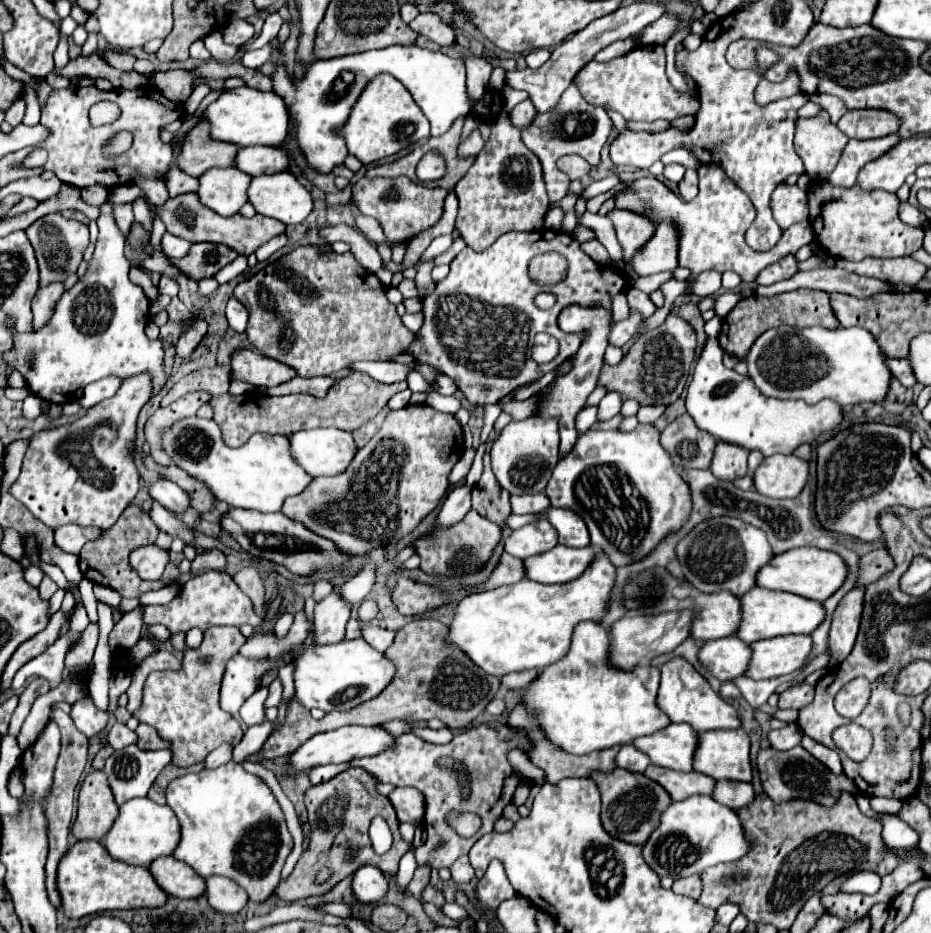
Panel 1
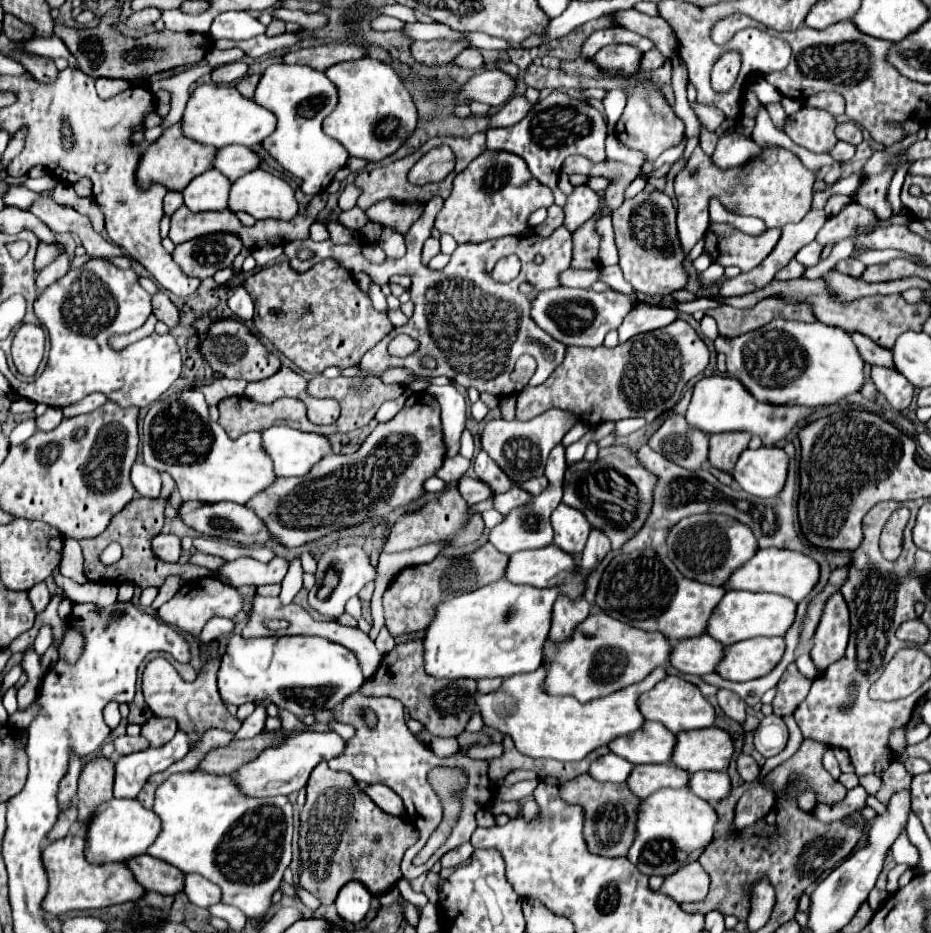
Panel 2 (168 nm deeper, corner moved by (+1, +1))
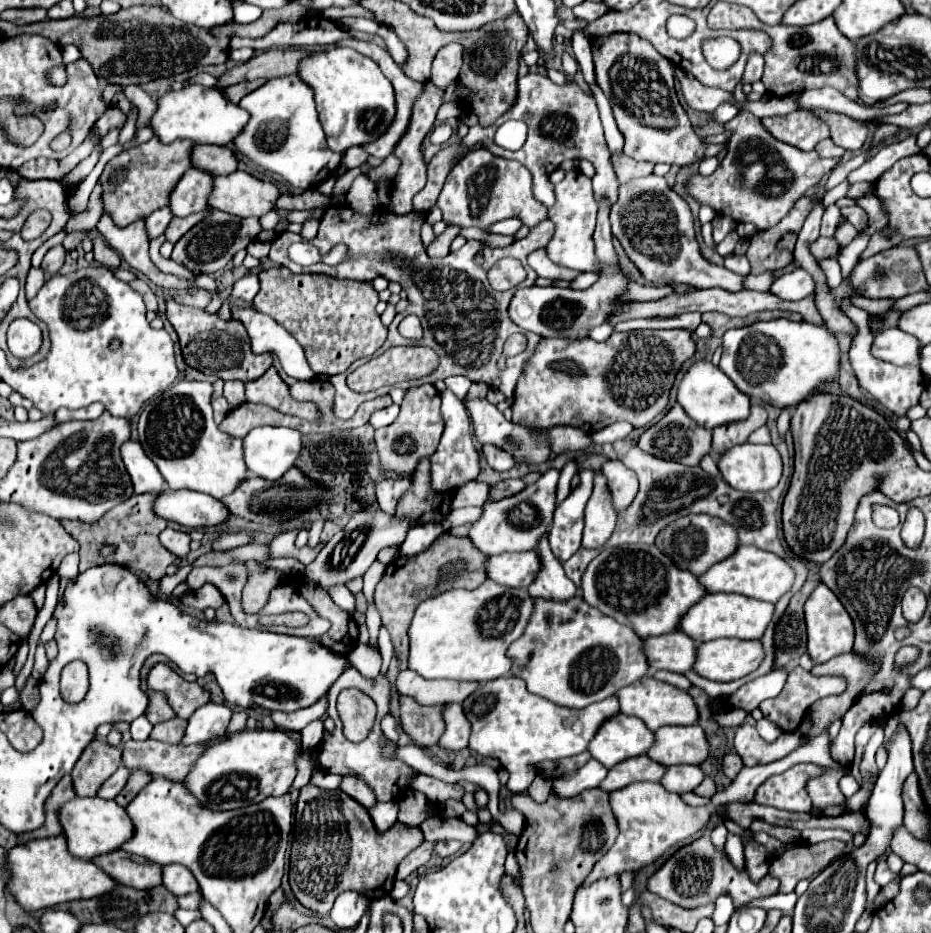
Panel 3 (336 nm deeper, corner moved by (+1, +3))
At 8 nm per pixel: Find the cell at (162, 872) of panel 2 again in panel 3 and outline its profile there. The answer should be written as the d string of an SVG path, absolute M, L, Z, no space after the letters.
M123 849L95 857L93 863L99 865L117 883L133 889L153 889L161 885L161 865L153 861L135 861Z

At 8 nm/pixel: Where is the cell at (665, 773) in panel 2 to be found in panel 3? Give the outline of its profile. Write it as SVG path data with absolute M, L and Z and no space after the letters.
M633 757L629 761L617 763L613 769L609 769L607 779L599 785L601 789L607 791L617 791L623 789L629 783L637 781L661 781L661 773L665 773L667 767L659 765L657 761L649 757Z

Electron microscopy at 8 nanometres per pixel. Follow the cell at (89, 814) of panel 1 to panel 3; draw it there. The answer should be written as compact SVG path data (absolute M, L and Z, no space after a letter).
M93 741L77 761L71 777L77 797L95 797L99 787L121 765L121 749L101 741Z

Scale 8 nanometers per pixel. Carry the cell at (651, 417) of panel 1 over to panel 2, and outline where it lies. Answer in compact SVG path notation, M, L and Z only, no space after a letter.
M623 419L623 421L615 423L615 433L617 433L617 437L623 437L623 435L629 435L637 429L643 429L645 425L647 425L645 419Z

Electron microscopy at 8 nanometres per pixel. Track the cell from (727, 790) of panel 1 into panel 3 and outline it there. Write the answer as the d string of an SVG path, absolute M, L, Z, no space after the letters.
M673 765L667 767L665 777L661 779L661 785L675 793L689 793L695 791L697 785L705 779L705 773L699 765Z

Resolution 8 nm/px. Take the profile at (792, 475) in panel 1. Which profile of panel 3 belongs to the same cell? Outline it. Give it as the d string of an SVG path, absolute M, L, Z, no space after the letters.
M737 445L717 465L723 479L737 491L769 491L781 479L781 455L773 445Z

